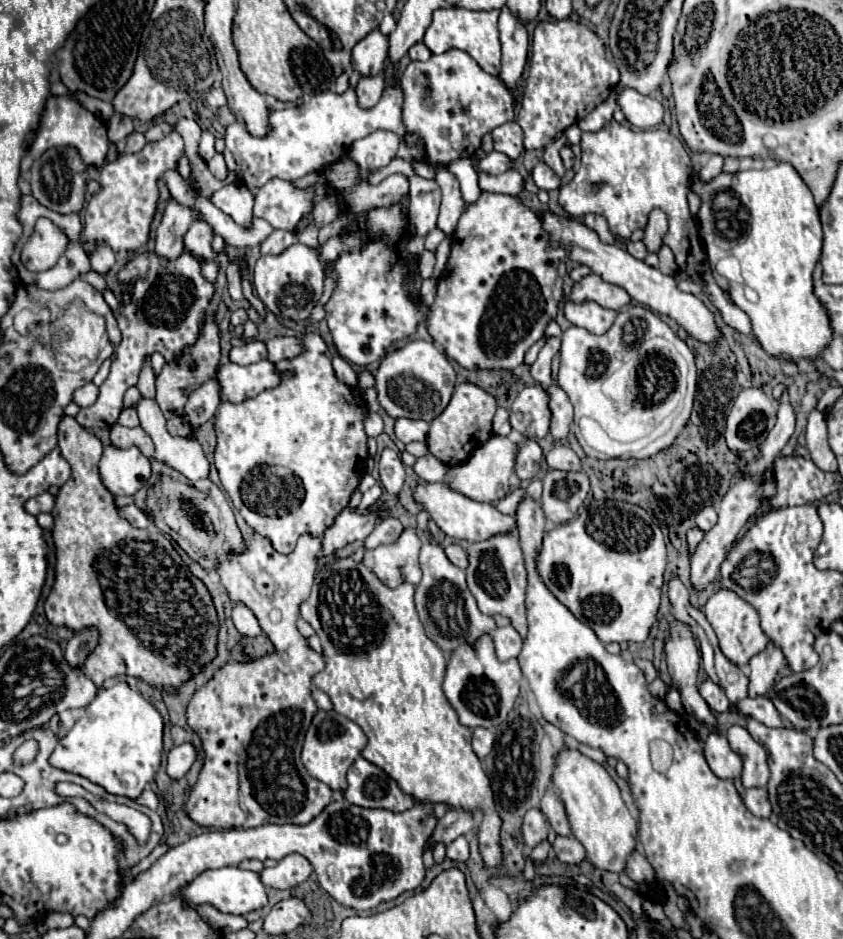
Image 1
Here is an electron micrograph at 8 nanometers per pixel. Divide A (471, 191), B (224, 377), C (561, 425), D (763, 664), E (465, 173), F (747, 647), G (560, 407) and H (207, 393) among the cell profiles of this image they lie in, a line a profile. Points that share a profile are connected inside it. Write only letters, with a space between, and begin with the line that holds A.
A E
B
C G
D
F
H

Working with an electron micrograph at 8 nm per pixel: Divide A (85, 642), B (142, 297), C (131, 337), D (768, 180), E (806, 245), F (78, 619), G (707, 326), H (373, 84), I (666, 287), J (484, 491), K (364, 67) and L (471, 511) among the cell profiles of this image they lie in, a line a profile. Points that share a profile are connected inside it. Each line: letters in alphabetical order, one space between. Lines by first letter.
A
B C
D E
F
G I
H
J
K
L

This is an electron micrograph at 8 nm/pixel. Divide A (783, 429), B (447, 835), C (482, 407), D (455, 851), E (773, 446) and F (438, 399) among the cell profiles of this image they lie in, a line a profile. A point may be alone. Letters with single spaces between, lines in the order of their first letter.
A E
B
C
D
F

